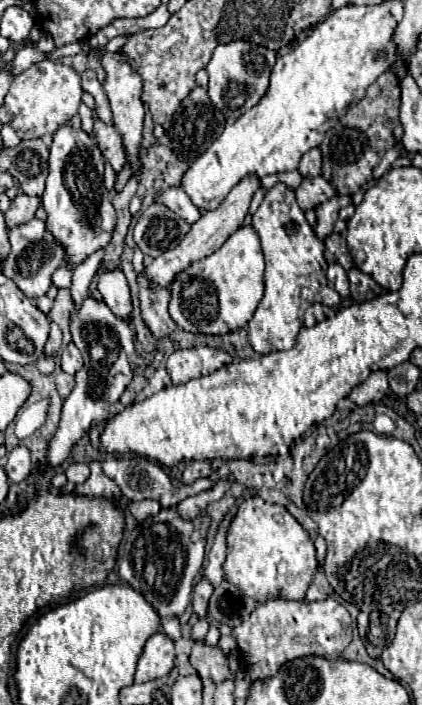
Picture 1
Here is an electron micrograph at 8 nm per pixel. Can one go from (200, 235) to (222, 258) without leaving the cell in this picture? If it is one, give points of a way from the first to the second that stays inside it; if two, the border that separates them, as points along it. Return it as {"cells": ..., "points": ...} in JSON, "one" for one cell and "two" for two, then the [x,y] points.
{"cells":"two","points":[[169,288],[177,273],[184,271],[193,261],[204,259],[206,256],[214,253],[239,227],[242,227]]}

